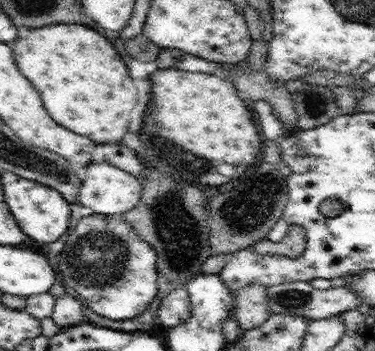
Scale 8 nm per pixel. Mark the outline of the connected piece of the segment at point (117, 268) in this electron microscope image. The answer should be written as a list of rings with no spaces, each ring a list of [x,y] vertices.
[[[93,214],[82,217],[75,229],[68,234],[63,245],[63,251],[59,255],[59,273],[63,275],[61,281],[66,281],[68,287],[72,287],[85,299],[85,303],[91,307],[97,315],[113,319],[113,321],[127,321],[137,315],[145,313],[145,309],[151,305],[151,301],[157,300],[157,253],[147,241],[141,239],[132,226],[121,216],[107,216]]]

